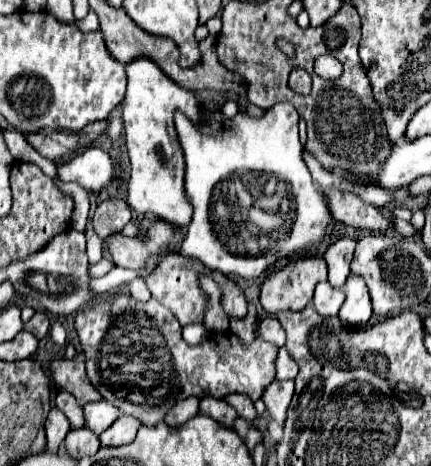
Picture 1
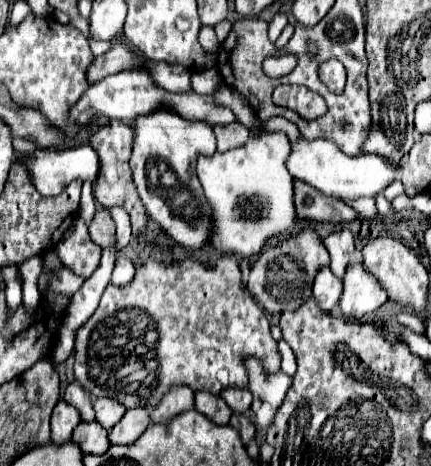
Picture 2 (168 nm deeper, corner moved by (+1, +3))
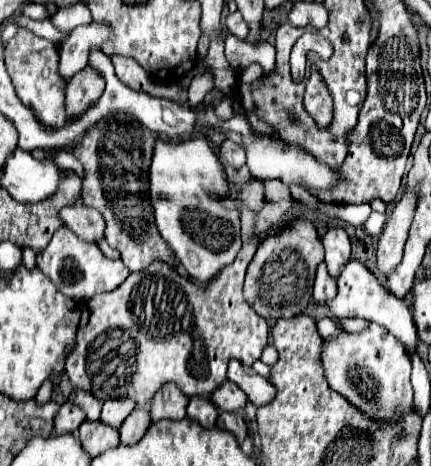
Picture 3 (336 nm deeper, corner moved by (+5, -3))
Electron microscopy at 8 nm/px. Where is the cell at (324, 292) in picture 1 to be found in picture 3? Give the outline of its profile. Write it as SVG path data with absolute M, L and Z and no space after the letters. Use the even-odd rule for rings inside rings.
M320 263L316 271L316 281L314 281L314 301L318 305L324 305L334 297L336 297L336 279L328 275L326 263Z

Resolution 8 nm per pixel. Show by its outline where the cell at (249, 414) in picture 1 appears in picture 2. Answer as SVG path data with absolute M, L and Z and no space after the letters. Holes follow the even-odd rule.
M228 387L220 393L220 397L230 405L232 411L236 413L246 413L252 405L252 393L248 389L234 389L234 387Z

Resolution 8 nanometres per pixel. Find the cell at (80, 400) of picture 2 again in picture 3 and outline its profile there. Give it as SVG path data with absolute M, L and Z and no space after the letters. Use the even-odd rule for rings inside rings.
M74 389L68 401L70 401L70 403L74 403L74 405L78 405L78 407L82 407L82 409L86 411L86 417L88 417L90 421L98 421L98 419L100 419L102 405L100 405L100 401L98 401L98 399L94 399L94 395L90 395L88 391Z

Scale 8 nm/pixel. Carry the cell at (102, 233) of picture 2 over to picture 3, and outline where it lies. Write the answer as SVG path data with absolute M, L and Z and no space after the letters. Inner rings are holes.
M70 205L60 211L62 225L74 231L80 239L98 243L104 237L104 219L98 211L86 207L86 205Z

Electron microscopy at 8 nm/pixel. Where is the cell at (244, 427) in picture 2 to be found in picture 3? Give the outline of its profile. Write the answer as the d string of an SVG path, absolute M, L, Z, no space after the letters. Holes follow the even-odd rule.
M220 413L218 425L224 427L224 429L228 429L228 431L232 431L236 435L238 443L242 443L244 437L246 437L246 433L248 433L248 427L246 427L244 417L240 413Z

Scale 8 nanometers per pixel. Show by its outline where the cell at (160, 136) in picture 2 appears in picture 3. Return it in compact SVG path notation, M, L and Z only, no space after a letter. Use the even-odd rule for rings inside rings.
M204 137L184 143L156 143L150 165L150 199L156 225L188 275L200 283L214 279L222 267L236 259L242 247L240 213L220 203L228 195L224 169Z

